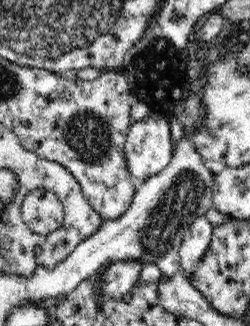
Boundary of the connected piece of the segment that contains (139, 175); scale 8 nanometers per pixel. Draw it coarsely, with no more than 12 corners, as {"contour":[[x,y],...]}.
{"contour":[[164,118],[130,128],[124,153],[137,185],[169,166]]}

